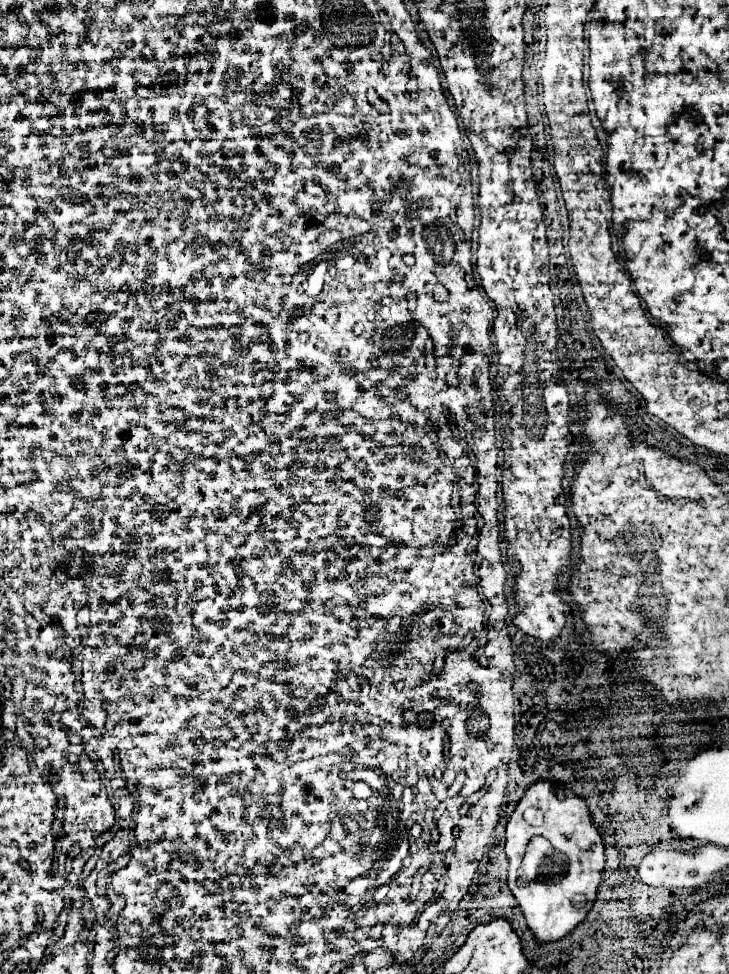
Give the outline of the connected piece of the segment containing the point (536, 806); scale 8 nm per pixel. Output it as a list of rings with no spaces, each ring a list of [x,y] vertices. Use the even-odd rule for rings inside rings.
[[[549,780],[533,784],[517,804],[511,820],[507,822],[505,852],[509,858],[507,884],[513,896],[517,898],[519,908],[535,940],[539,944],[547,944],[571,934],[593,908],[597,888],[601,882],[601,872],[605,866],[603,842],[591,822],[585,800],[575,794],[569,794],[567,788],[559,788]],[[559,792],[567,792],[567,794],[559,794]],[[535,836],[547,838],[557,852],[567,856],[567,864],[561,864],[559,872],[523,874],[521,864],[527,852],[527,844]],[[561,872],[563,872],[563,882],[561,886],[555,886],[561,880],[559,876]]]

